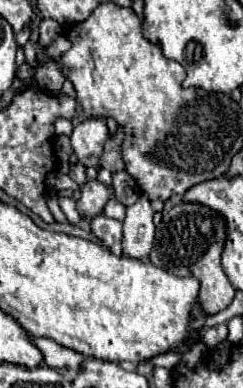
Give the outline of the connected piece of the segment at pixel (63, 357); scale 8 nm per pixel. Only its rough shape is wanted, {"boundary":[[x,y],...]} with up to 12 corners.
{"boundary":[[33,339],[53,369],[81,371],[85,355],[51,339]]}

